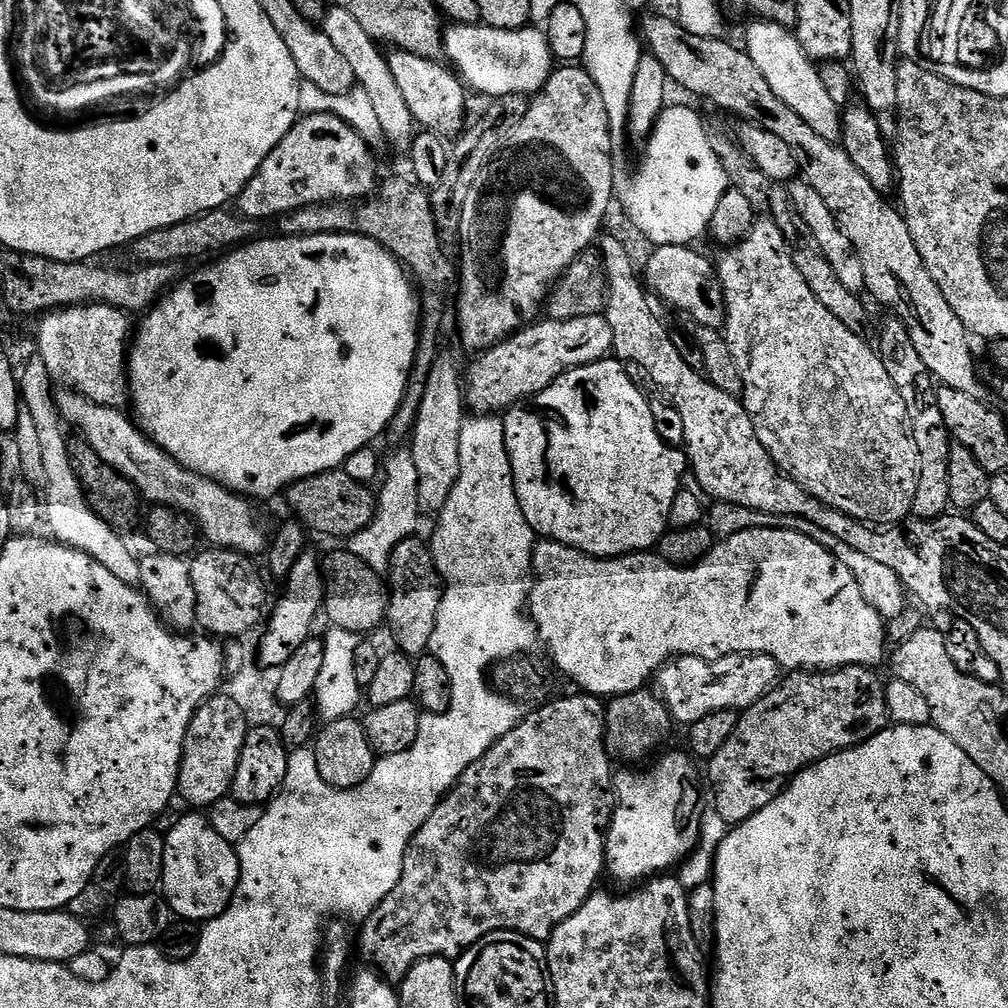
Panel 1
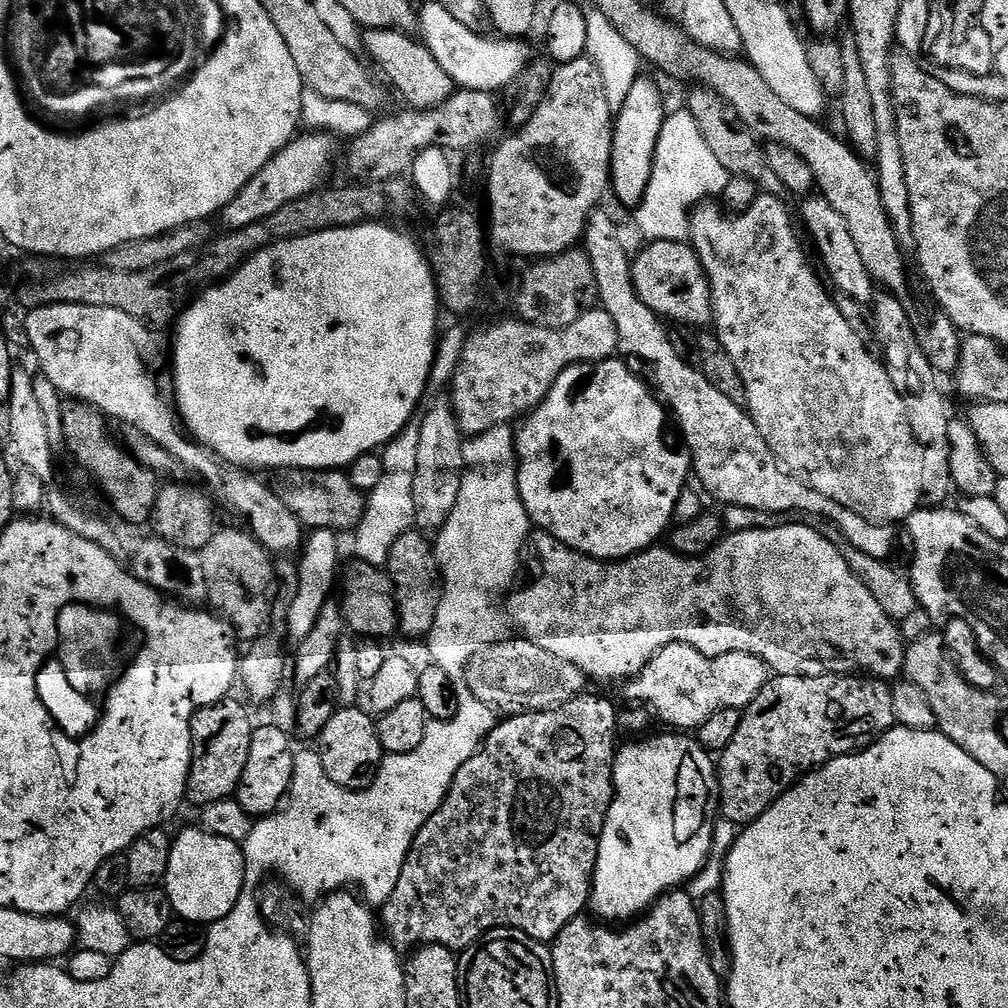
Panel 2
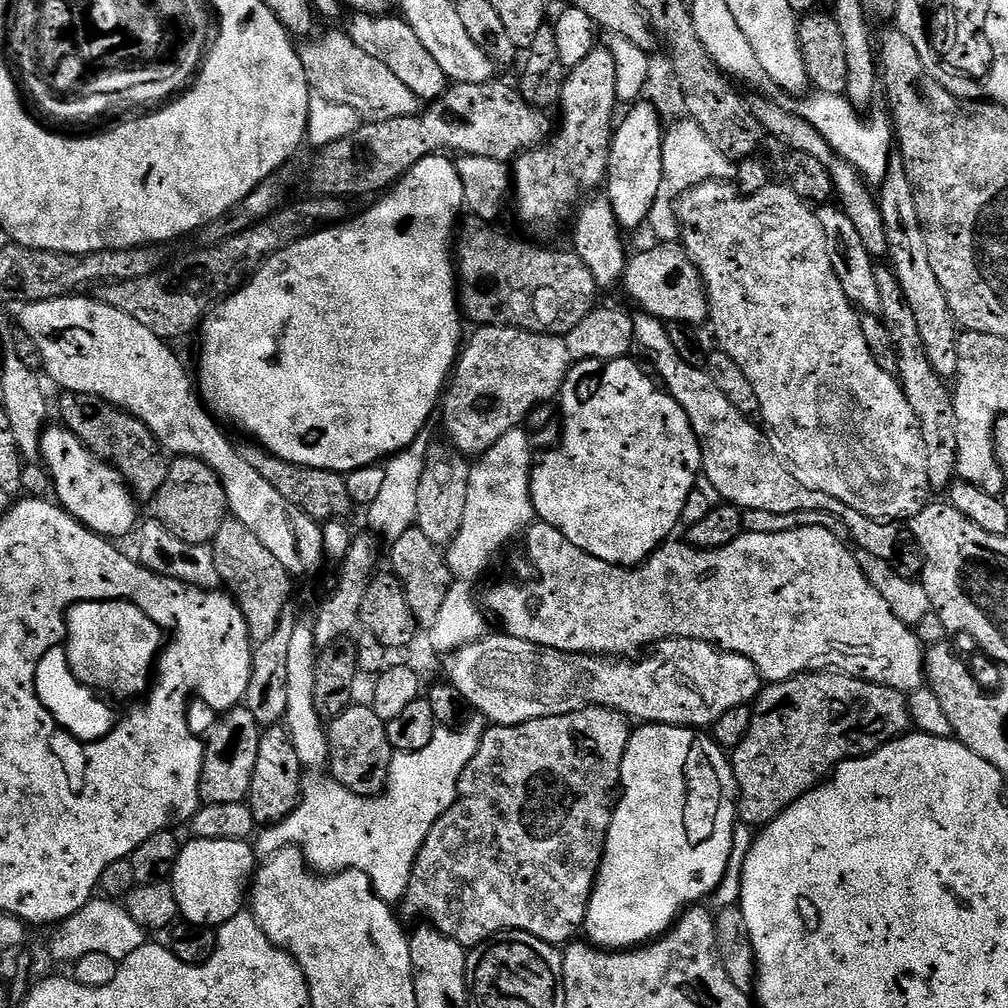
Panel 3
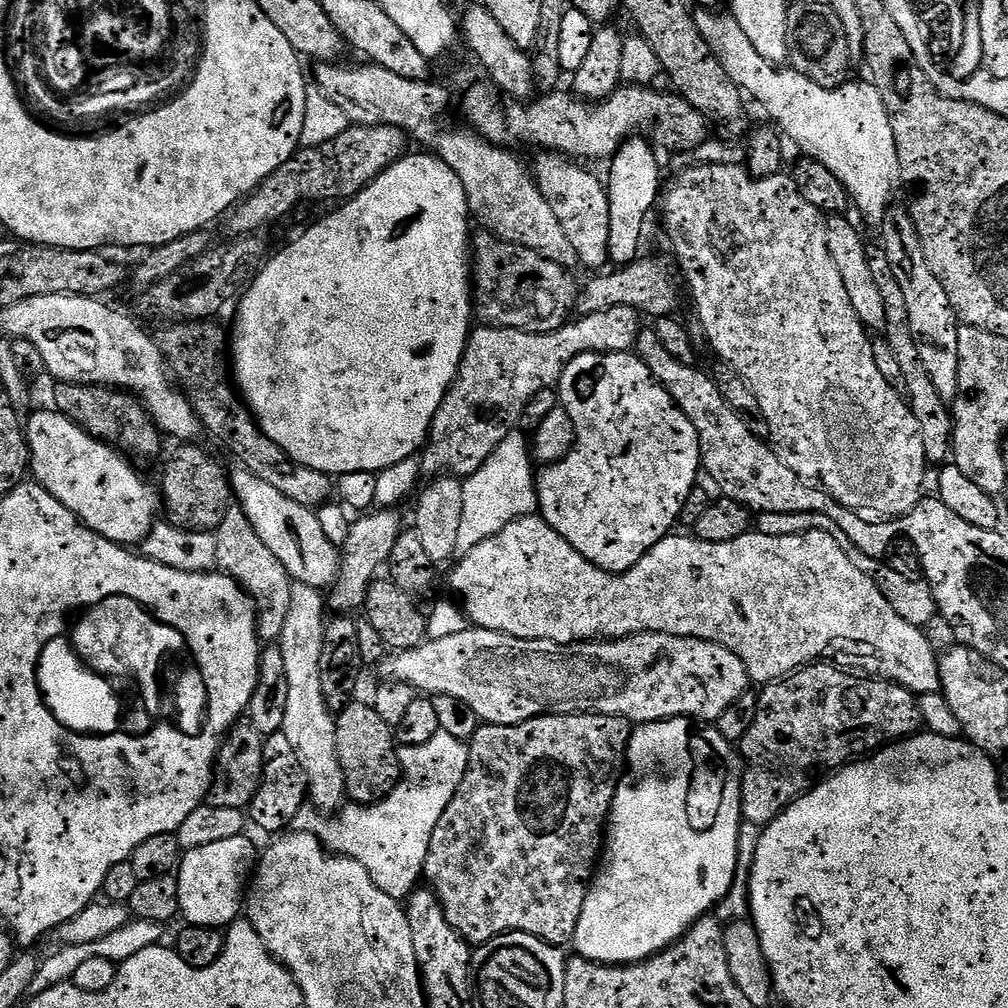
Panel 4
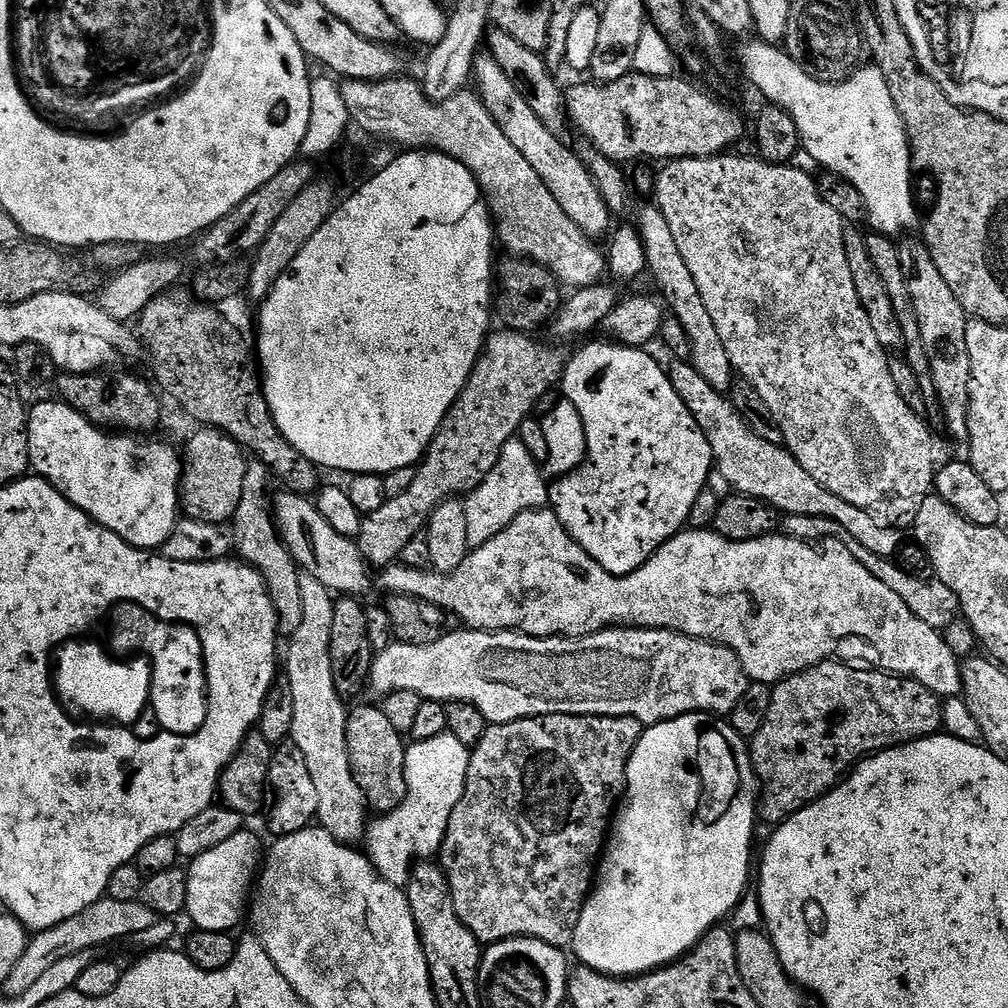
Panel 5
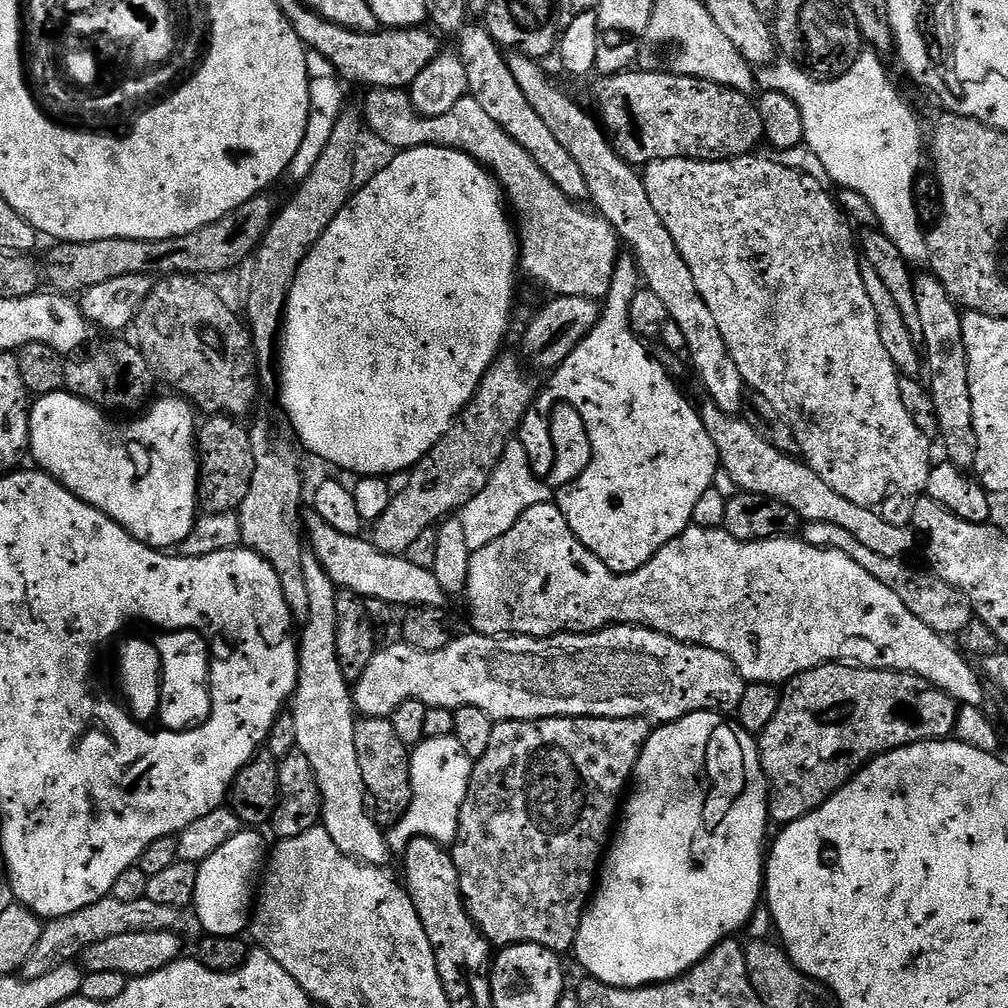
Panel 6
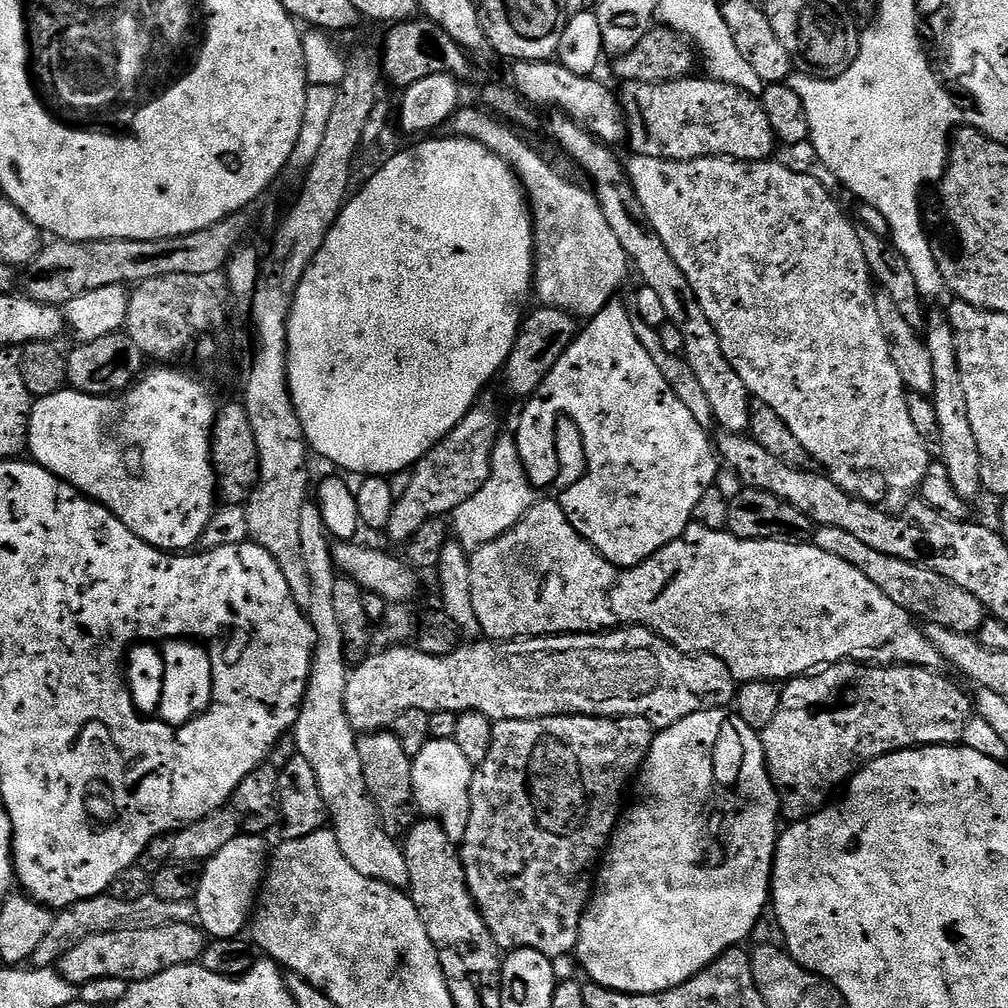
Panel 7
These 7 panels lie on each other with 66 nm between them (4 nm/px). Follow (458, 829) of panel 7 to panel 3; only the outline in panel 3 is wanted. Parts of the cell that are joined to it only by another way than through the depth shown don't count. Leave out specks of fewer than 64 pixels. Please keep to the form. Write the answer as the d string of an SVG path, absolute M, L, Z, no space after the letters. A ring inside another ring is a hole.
M472 718L462 728L451 729L437 727L434 738L430 738L430 746L426 746L417 752L398 752L395 753L390 762L390 774L388 775L388 785L384 787L383 792L379 796L359 796L350 790L346 790L337 780L332 779L328 774L312 774L305 779L300 789L300 800L296 803L296 809L290 813L282 822L271 825L267 829L268 832L268 849L269 853L279 852L281 850L299 850L308 867L317 874L335 874L338 872L349 872L350 870L358 870L362 874L366 874L366 878L370 878L372 888L378 894L378 898L382 898L386 903L396 906L403 901L406 890L410 886L410 874L414 870L414 862L418 858L418 850L422 850L422 842L426 842L426 834L430 834L430 830L434 826L434 822L438 822L438 818L442 818L442 814L446 814L446 810L450 810L450 806L456 800L460 790L460 779L466 770L466 766L470 762L470 758L474 758L474 754L480 745L480 738L486 731L486 724L483 719Z

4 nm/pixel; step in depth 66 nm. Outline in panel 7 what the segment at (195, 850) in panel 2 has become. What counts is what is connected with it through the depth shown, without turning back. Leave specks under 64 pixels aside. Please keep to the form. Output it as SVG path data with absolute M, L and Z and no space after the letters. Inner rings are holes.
M241 834L204 864L202 886L194 903L199 927L209 937L225 940L240 936L243 928L245 931L249 927L270 859L270 844L268 848L264 840L267 839L260 834Z

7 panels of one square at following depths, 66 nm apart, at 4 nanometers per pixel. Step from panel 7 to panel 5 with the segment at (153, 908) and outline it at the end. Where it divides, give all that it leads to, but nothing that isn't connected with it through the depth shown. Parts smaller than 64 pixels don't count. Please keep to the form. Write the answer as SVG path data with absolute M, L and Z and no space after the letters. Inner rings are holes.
M105 898L94 902L94 906L90 906L82 914L74 918L66 918L66 922L58 922L58 926L45 932L37 932L29 939L26 954L22 954L20 961L14 965L10 978L6 978L2 986L3 995L26 994L26 990L31 990L37 984L38 978L42 978L42 974L46 974L50 966L62 962L62 958L92 952L93 949L100 948L103 944L112 944L115 940L126 939L127 936L139 938L142 930L150 930L150 926L154 926L157 919L154 910L150 910L150 906L143 904L140 899L134 902L114 902Z

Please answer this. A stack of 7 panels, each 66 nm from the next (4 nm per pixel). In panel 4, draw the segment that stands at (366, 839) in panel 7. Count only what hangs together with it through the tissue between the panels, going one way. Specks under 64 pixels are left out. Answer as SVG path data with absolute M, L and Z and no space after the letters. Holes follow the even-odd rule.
M293 583L290 590L290 614L278 641L282 670L287 675L289 694L283 732L302 762L304 777L308 780L308 794L317 809L336 814L346 804L346 782L342 766L338 762L336 741L336 716L328 707L324 696L322 678L322 654L324 653L324 629L326 627L326 596L314 586Z

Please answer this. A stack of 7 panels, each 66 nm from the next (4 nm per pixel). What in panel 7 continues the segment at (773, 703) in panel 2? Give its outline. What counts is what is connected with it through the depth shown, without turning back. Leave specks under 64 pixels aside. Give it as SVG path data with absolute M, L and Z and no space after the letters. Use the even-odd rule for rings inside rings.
M841 662L829 664L811 674L795 677L783 685L782 702L778 702L778 711L770 721L770 726L762 733L764 742L764 757L768 763L768 773L776 787L776 793L780 799L780 811L783 819L788 822L804 820L813 812L819 812L829 803L832 791L852 779L865 764L885 756L891 752L901 752L903 748L915 748L917 746L956 746L963 741L966 722L970 722L974 715L974 700L960 684L955 684L945 673L931 668L914 668L911 664L889 664L887 666L873 666L868 662Z

